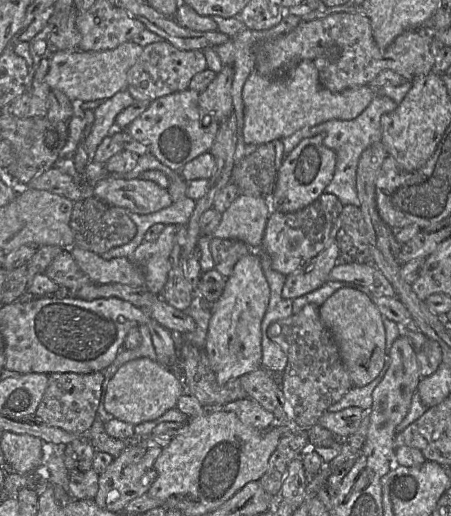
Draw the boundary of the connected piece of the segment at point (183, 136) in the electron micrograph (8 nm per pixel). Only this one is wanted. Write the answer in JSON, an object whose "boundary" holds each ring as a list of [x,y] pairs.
{"boundary":[[[186,89],[154,100],[149,104],[146,111],[127,127],[127,132],[135,140],[145,143],[149,147],[149,153],[155,156],[161,163],[173,171],[180,171],[185,164],[210,151],[220,126],[215,121],[211,121],[205,127],[202,125],[199,95],[200,93],[197,91]]]}

